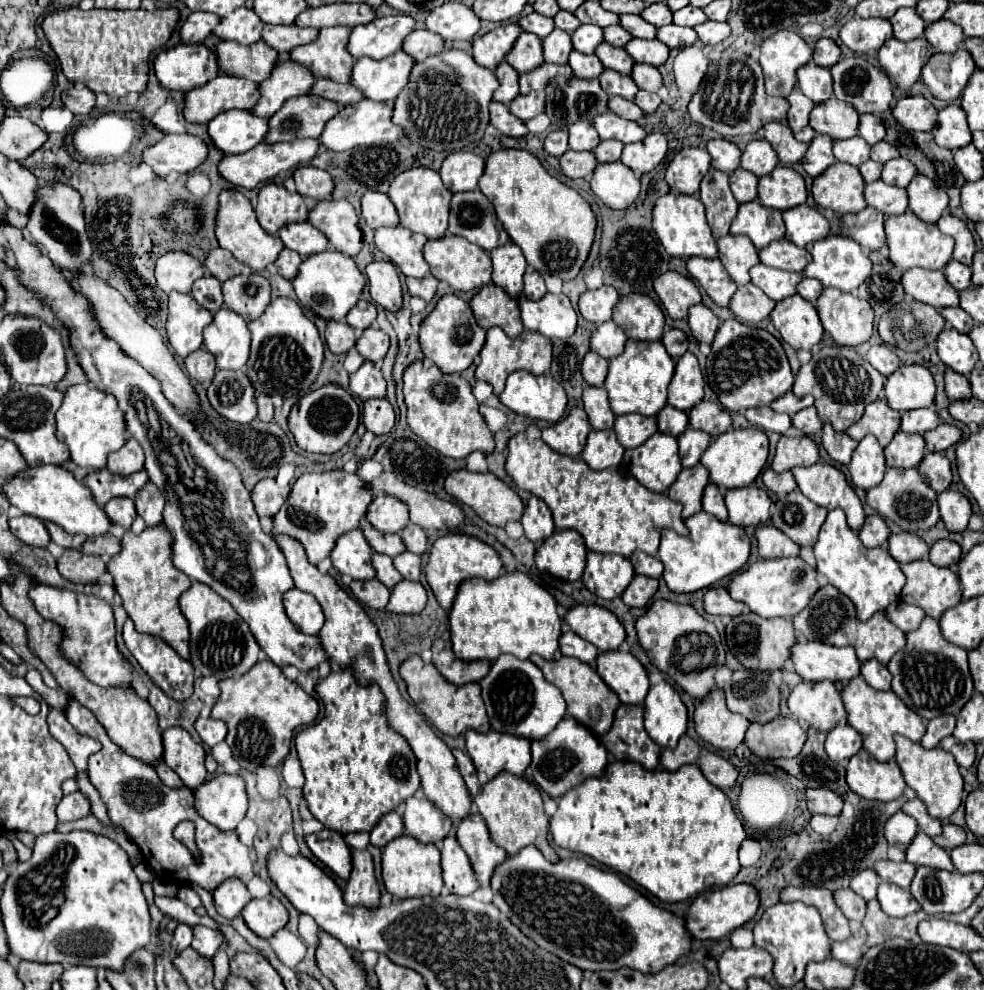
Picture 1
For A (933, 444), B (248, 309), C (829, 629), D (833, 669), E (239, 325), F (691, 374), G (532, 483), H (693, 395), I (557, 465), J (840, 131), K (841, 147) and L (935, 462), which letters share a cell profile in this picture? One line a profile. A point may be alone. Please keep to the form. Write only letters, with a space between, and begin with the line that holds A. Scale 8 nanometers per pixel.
A
B
C
D
E
F H
G I
J
K
L

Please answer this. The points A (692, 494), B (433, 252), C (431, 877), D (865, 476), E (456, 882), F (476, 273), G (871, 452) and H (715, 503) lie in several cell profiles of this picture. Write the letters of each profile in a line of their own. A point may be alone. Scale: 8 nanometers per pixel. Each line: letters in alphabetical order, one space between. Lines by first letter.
A
B F
C
D G
E
H

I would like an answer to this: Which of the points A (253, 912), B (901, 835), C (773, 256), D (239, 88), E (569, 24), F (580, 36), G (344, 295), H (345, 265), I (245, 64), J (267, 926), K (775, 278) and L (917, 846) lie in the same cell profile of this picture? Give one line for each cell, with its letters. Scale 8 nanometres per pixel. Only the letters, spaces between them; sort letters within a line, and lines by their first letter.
A J
B
C
D
E
F
G H
I
K
L

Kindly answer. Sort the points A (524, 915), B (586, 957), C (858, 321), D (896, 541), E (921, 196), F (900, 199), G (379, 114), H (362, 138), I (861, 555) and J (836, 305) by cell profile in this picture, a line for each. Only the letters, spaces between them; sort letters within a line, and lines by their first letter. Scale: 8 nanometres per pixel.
A B
C J
D
E
F
G H
I

